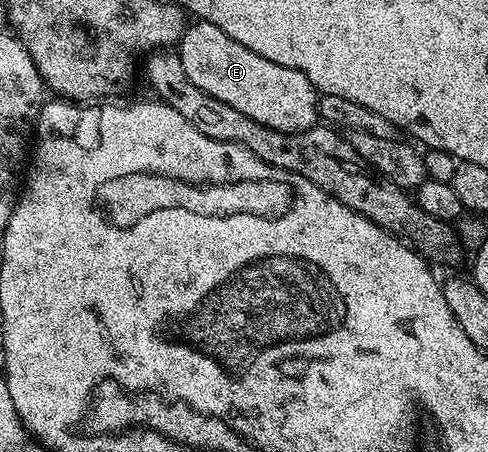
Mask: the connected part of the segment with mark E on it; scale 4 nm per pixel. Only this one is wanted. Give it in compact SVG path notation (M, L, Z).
M192 22L184 30L177 50L185 77L189 77L197 89L205 89L209 97L217 97L217 101L233 105L233 109L245 113L245 117L253 117L253 121L261 121L261 125L269 125L269 129L281 129L285 133L304 131L320 122L319 95L305 73L265 61L265 57L257 57L253 49L237 45L237 41L233 41L229 33L221 33L217 25Z

